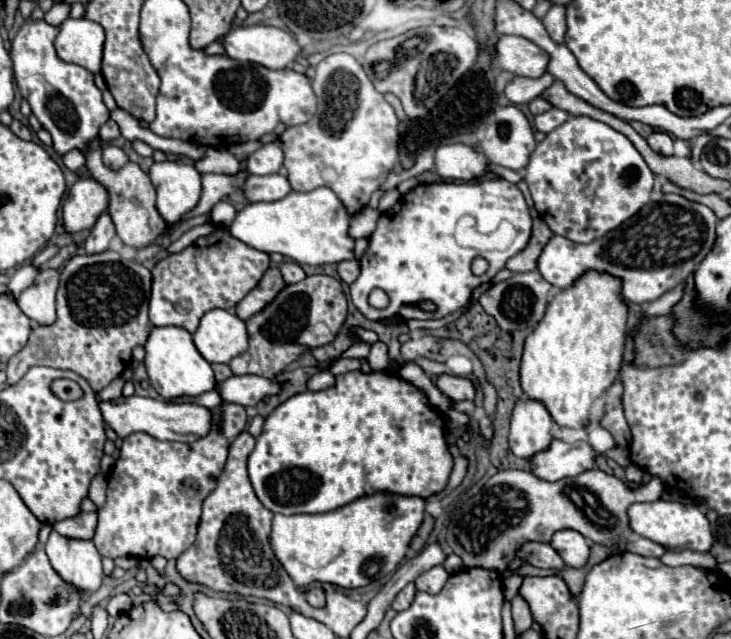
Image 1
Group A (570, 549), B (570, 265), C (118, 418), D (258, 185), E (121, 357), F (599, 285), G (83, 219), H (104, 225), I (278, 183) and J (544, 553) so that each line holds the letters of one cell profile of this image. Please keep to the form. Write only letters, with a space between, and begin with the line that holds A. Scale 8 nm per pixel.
A
B
C
D I
E
F
G
H
J

